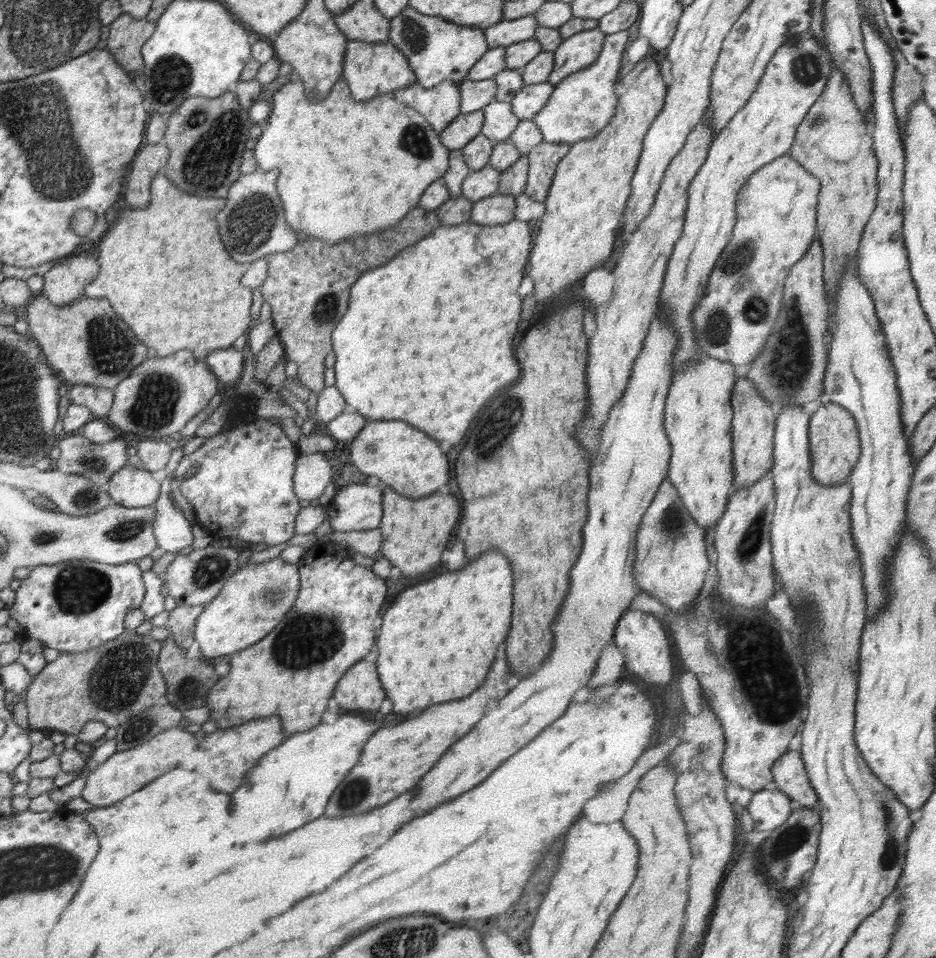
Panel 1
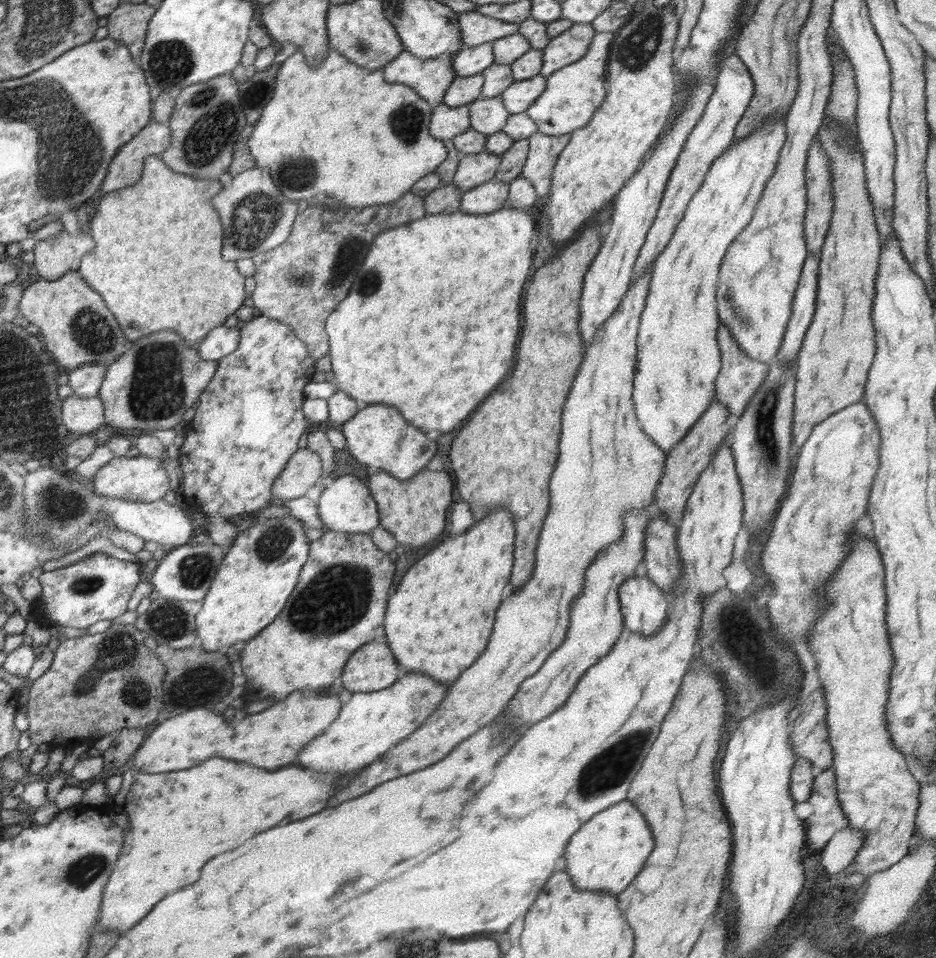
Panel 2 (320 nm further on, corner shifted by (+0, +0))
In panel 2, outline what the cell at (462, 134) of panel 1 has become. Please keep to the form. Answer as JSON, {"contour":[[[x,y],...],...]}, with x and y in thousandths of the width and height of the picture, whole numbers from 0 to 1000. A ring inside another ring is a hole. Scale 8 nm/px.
{"contour":[[[472,106],[464,114],[458,128],[458,138],[473,148],[502,134],[501,109],[483,113]]]}

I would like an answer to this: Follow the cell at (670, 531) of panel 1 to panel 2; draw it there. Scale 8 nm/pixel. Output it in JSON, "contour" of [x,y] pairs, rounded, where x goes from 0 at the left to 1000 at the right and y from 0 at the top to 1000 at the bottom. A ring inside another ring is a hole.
{"contour":[[[763,418],[761,423],[752,429],[752,432],[741,442],[741,445],[733,452],[733,455],[714,473],[710,478],[710,487],[706,499],[706,505],[700,514],[697,529],[703,530],[719,545],[723,552],[729,543],[730,534],[741,506],[746,503],[748,496],[761,482],[763,473],[775,460],[780,446],[776,442],[779,428],[775,422]]]}

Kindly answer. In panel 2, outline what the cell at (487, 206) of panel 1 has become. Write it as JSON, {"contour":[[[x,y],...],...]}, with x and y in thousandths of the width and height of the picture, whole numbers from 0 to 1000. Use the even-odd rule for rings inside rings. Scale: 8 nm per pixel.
{"contour":[[[528,186],[495,201],[490,220],[502,223],[519,223],[538,217],[544,205],[544,191]]]}

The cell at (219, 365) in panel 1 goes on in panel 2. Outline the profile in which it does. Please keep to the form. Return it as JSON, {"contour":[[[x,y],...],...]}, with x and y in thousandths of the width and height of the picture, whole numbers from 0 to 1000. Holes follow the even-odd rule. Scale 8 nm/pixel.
{"contour":[[[233,340],[215,355],[209,364],[217,375],[235,376],[252,365],[256,355],[255,344],[255,340]]]}

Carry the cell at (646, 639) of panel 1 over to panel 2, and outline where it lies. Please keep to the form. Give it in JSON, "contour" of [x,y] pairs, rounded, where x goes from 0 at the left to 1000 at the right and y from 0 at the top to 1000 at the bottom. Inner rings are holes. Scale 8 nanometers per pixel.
{"contour":[[[689,599],[670,603],[662,612],[663,636],[671,659],[698,663],[712,649],[718,622]]]}

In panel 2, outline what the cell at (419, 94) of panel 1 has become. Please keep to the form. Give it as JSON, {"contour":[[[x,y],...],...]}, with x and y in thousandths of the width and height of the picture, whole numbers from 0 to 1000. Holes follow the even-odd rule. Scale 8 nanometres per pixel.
{"contour":[[[429,52],[429,58],[411,67],[408,74],[410,82],[417,88],[438,89],[452,103],[472,108],[475,96],[487,82],[483,68],[481,56],[470,56],[453,64]]]}

